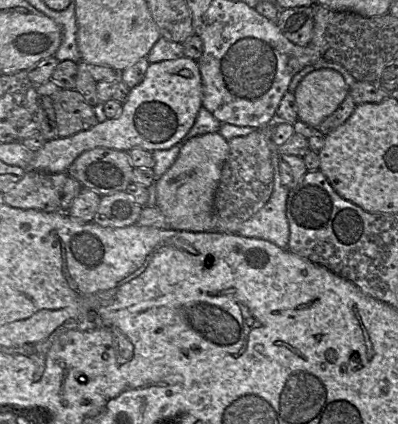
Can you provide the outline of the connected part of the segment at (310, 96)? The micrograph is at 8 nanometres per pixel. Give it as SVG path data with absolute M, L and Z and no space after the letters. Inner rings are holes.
M320 69L306 75L292 92L298 120L318 128L349 94L350 87L340 73Z

